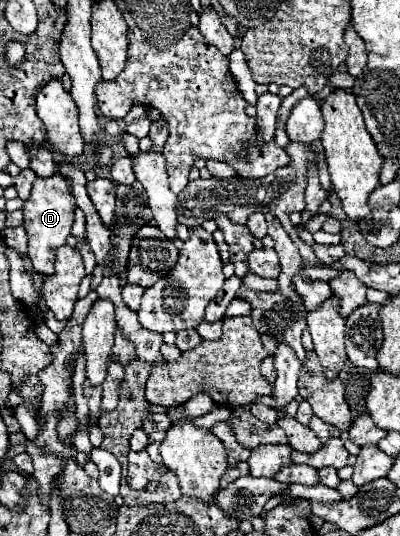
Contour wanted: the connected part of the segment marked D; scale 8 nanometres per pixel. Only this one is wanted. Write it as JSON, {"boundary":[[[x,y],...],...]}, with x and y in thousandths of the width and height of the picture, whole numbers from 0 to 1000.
{"boundary":[[[143,319],[128,330],[88,334],[73,371],[63,375],[58,401],[63,401],[63,431],[73,438],[73,483],[83,491],[83,502],[108,513],[128,513],[138,498],[138,468],[163,453],[163,446],[178,438],[183,424],[183,394],[188,394],[188,371],[178,364],[173,338]]]}

